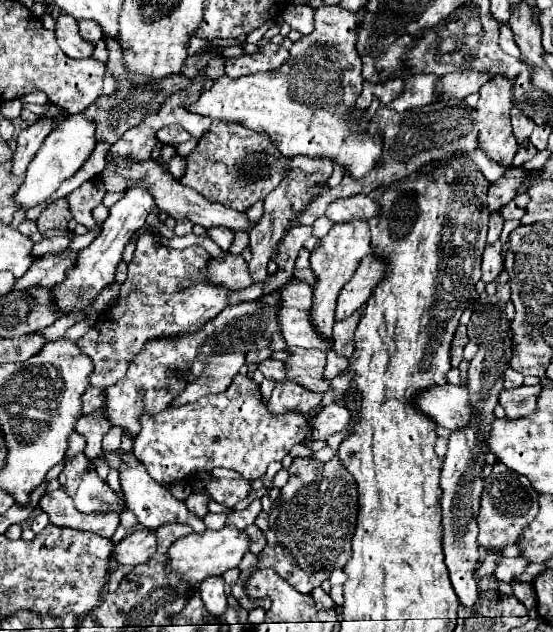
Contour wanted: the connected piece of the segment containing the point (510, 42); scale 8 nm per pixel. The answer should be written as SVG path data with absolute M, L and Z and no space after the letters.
M506 21L500 23L500 47L502 47L506 53L510 53L510 55L520 57L520 53L518 53L518 45L514 43L512 29L510 29L510 25L508 25Z

